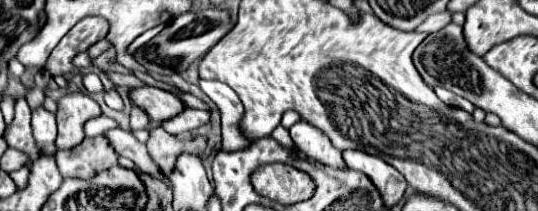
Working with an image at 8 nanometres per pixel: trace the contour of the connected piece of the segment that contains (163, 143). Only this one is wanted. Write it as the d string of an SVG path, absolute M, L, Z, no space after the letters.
M154 127L154 129L150 129L150 137L148 137L146 147L148 147L150 157L160 165L160 169L164 173L170 173L178 153L190 151L194 155L200 155L206 149L206 139L204 137L192 139L190 135L176 137L176 135L166 133L162 127Z

